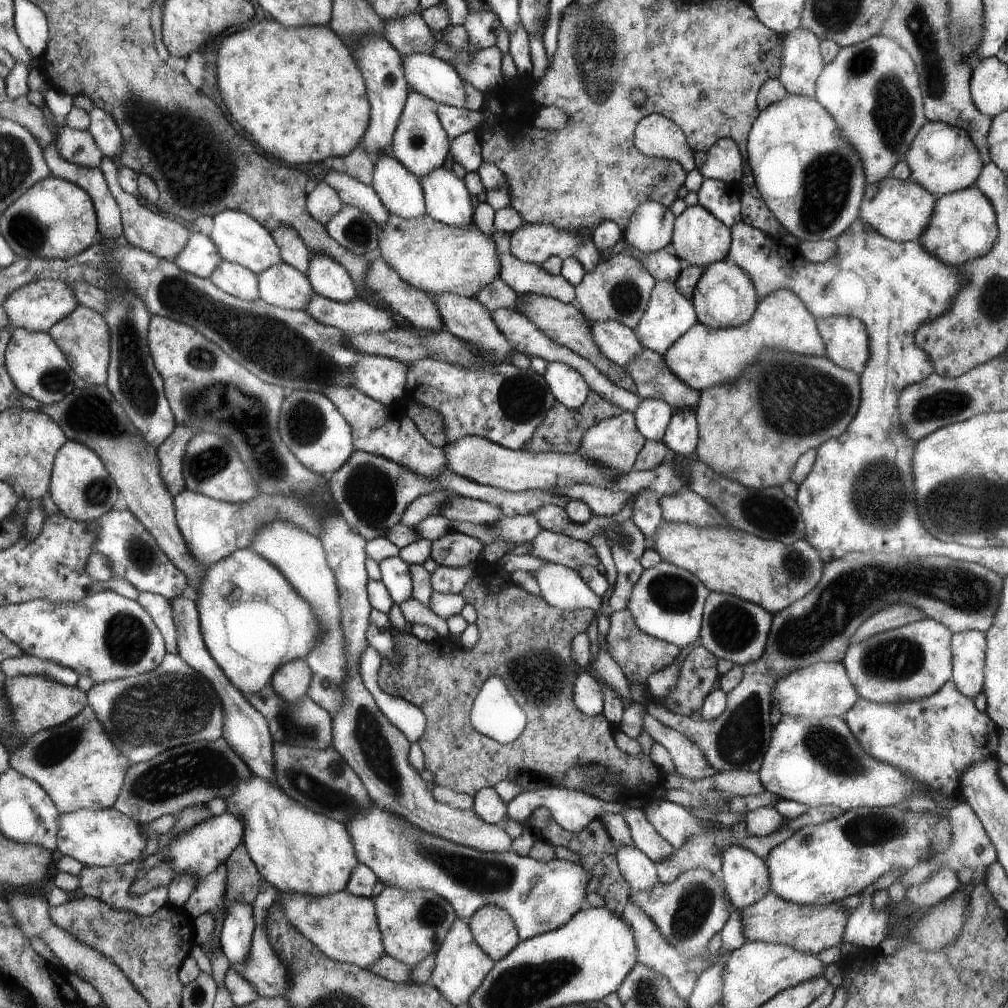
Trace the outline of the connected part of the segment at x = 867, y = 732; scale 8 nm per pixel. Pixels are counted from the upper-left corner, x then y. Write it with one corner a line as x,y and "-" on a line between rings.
948,681
935,695
928,696
928,698
920,698
920,700
898,700
896,704
878,704
872,701
861,700
847,712
846,715
841,716
841,719
846,721
851,728
851,732
855,734
855,737
863,745
864,752
868,752
868,756
874,756
876,760
880,762
886,762
886,764
894,764
896,768
903,769
904,772
908,772
908,776
912,776
912,780
920,780
920,784
926,784
928,790
940,794
944,792
944,796
958,796
958,792
961,790
959,776
971,767
972,764
979,763
984,758
996,758
996,752
999,751
999,739
1002,736
1001,730
998,725
988,716
988,713
980,711
974,705
974,700
964,696
954,681

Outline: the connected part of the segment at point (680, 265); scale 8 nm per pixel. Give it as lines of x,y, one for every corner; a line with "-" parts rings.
627,245
626,252
632,252
643,264
647,266
648,272
659,282
675,282
679,279
683,270
689,265
686,260
682,260
670,248
662,248
658,252
640,252
636,248

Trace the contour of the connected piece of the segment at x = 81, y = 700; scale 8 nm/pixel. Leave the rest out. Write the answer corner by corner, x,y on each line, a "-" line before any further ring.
46,676
8,677
8,698
16,712
16,732
32,738
35,734
66,724
91,704
89,693
80,686
68,686

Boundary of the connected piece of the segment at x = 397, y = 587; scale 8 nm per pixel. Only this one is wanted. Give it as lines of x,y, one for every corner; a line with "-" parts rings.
388,557
379,562
381,578
387,585
388,592
392,595
392,600
396,604
403,603
412,596
414,588
412,577
410,576
410,565
407,561
398,557

